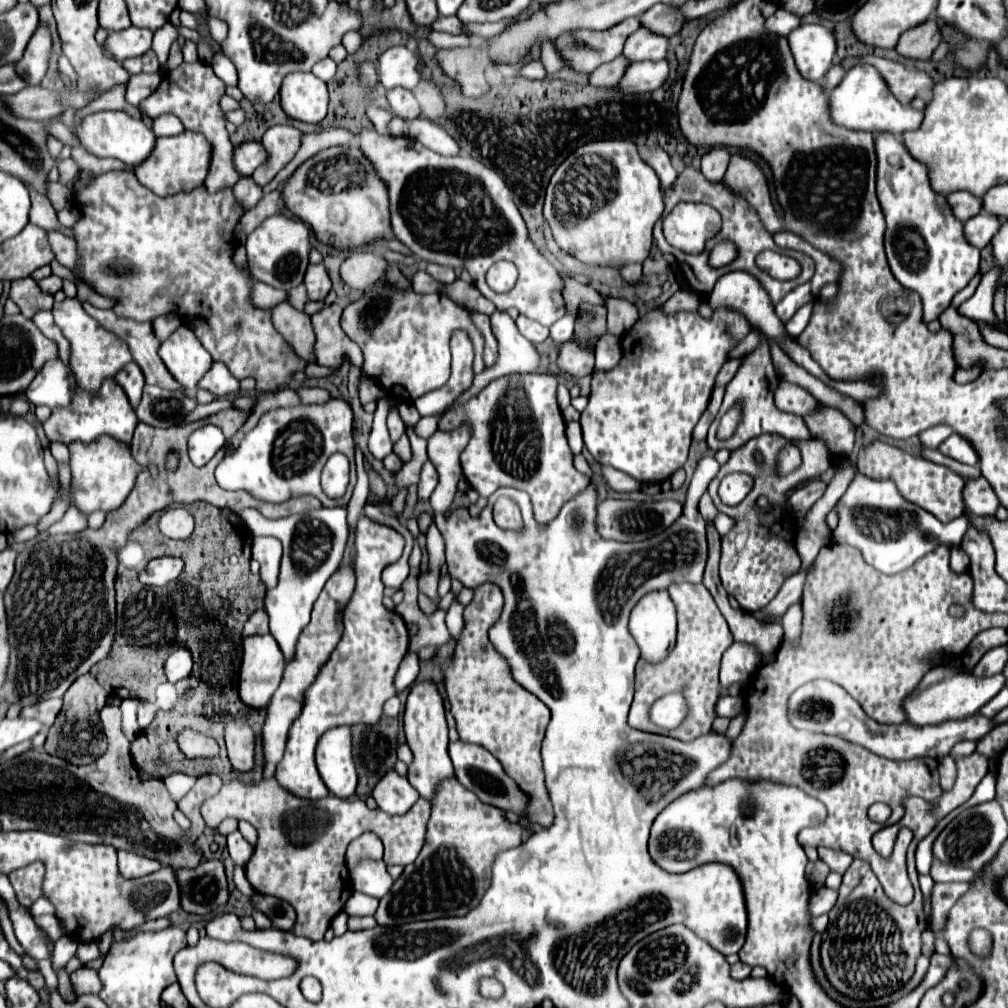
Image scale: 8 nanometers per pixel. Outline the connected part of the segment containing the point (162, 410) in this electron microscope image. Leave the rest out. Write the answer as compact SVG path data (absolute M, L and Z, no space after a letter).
M144 385L136 415L152 427L182 425L184 417L196 407L196 401L182 391L168 391L156 385Z

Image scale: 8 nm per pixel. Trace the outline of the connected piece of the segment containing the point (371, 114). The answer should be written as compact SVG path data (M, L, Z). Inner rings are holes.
M368 107L366 115L368 115L368 119L374 123L374 127L376 127L376 131L378 131L380 135L390 135L390 129L388 129L388 123L390 123L390 119L392 119L392 113L390 113L390 111L380 109L380 107Z

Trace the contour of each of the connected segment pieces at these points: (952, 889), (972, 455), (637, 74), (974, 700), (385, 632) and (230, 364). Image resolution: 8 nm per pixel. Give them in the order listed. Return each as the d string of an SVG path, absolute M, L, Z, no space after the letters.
M934 883L932 887L932 935L936 953L950 955L950 949L944 941L944 921L952 905L958 901L960 895L968 891L968 887L970 883Z
M952 433L952 435L938 447L938 451L940 451L942 455L946 455L946 457L952 457L952 459L964 463L964 465L976 465L976 463L978 463L978 455L976 455L976 451L972 449L972 445L970 445L964 437L960 437L958 433Z
M664 59L656 63L638 61L630 63L616 89L624 89L624 93L646 93L658 89L666 81L666 77L668 77L668 63Z
M940 667L930 669L922 681L916 685L916 689L902 701L902 709L908 717L908 723L922 727L922 725L938 725L952 719L964 719L972 713L978 713L982 705L986 705L992 697L1000 693L1004 687L1004 675L992 675L992 677L974 677L970 673L960 673L958 667Z
M362 515L358 519L354 545L356 555L352 567L356 573L356 589L352 601L348 601L342 613L342 639L336 651L330 655L328 663L322 667L316 683L306 691L302 715L290 727L286 753L276 769L276 779L280 781L280 785L284 785L284 789L296 793L296 797L312 801L328 795L328 789L320 779L314 763L314 749L320 735L338 725L380 721L382 705L396 695L394 675L408 651L410 639L404 619L382 605L384 585L380 581L382 569L400 559L404 549L404 537L392 527L376 521L372 523L366 515Z
M108 171L108 173L102 173L102 175L96 175L94 177L94 183L88 185L86 189L82 189L82 195L76 195L78 201L78 211L80 211L80 217L76 221L76 225L72 227L74 231L74 241L76 241L76 253L78 253L78 263L76 263L76 269L74 269L74 277L80 279L82 283L86 283L88 287L92 287L96 293L104 295L104 297L110 297L114 299L114 311L118 317L128 317L128 319L134 319L134 321L154 321L158 315L178 315L180 319L188 319L184 321L188 327L192 327L192 331L196 333L198 341L208 349L208 353L212 355L214 361L222 361L236 379L240 377L254 377L256 379L256 385L258 385L258 391L262 393L276 393L282 385L286 385L292 375L300 369L306 367L306 361L296 357L292 345L274 329L272 325L272 309L258 309L252 305L252 277L248 273L248 269L244 267L238 267L234 263L234 227L238 225L242 213L244 213L244 207L236 201L232 189L224 189L224 193L208 193L204 189L204 185L188 191L188 193L176 193L176 195L170 195L170 197L158 197L154 195L150 189L146 189L144 185L138 183L136 175L132 171Z

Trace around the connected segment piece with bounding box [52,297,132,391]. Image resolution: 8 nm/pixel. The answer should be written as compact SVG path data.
M74 297L74 299L64 299L62 303L54 303L54 309L52 309L52 315L54 315L54 321L56 325L62 329L64 337L70 341L70 347L72 347L72 355L70 355L70 365L72 365L72 373L76 375L78 379L78 385L82 389L88 389L88 391L96 391L104 377L114 377L126 363L132 361L132 355L130 355L130 349L128 345L118 339L114 333L102 329L82 307L82 303Z

